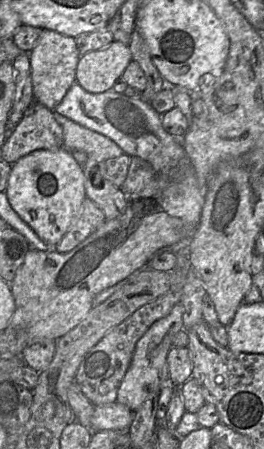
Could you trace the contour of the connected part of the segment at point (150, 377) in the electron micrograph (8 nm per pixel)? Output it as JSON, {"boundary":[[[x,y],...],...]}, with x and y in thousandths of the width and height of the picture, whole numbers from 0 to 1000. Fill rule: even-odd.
{"boundary":[[[667,677],[629,706],[576,722],[515,764],[496,808],[451,860],[439,891],[481,904],[500,918],[534,904],[572,873],[606,869],[614,860],[644,853],[633,791],[655,773],[655,751],[693,735],[693,699],[693,679]]]}

